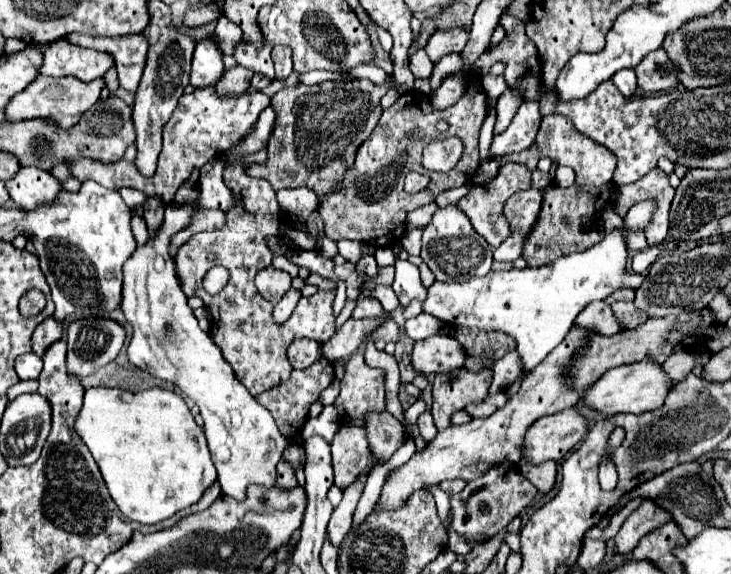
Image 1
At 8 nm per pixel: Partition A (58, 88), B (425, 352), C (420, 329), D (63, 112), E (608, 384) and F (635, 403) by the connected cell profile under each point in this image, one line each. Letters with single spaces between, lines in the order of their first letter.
A D
B
C
E F

